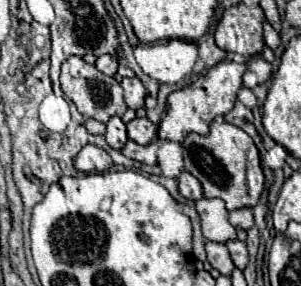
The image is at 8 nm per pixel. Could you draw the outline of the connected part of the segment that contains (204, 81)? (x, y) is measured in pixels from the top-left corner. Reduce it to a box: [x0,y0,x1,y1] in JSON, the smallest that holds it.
[122,61,246,165]

